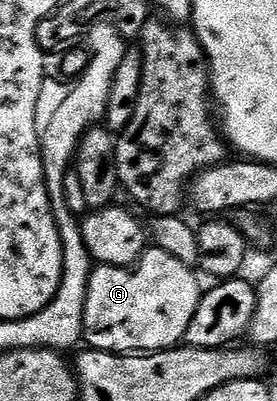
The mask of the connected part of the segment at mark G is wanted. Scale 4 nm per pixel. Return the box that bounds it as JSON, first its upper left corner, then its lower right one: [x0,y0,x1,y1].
[83,248,202,354]

